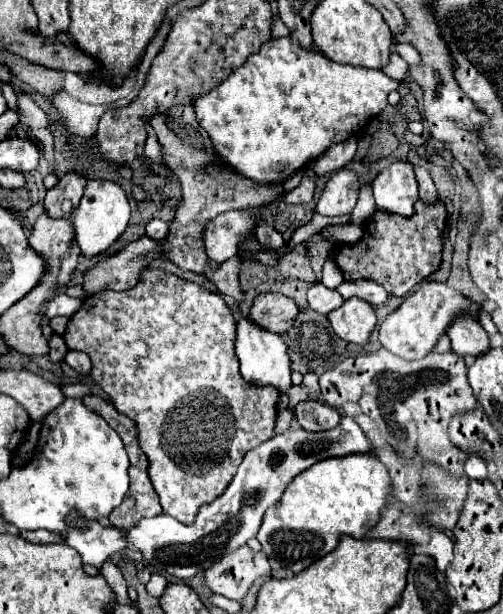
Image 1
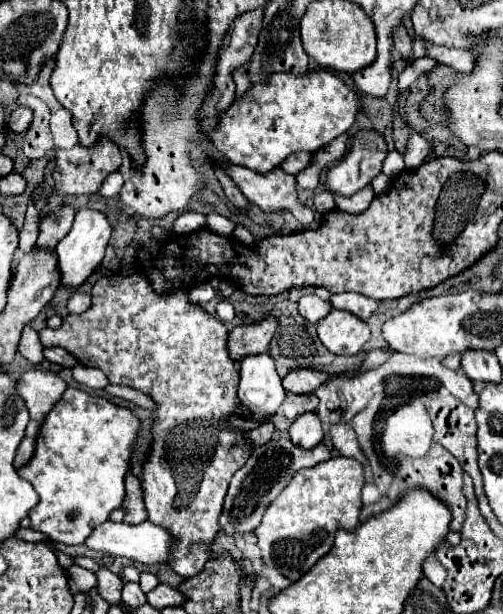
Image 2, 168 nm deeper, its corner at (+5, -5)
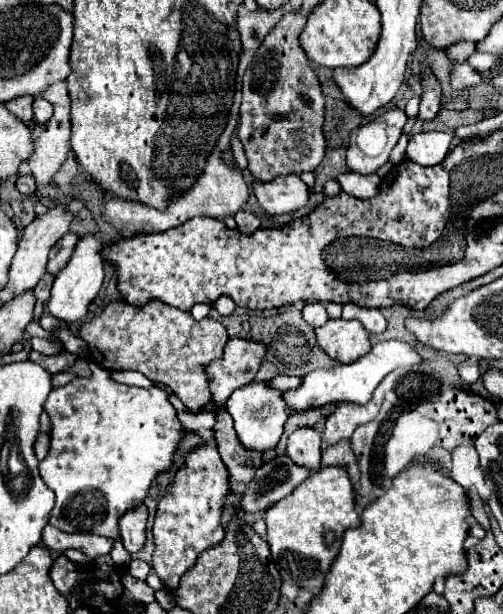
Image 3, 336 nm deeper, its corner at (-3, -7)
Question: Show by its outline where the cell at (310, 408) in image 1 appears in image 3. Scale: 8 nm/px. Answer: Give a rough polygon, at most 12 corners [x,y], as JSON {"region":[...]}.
{"region":[[300,427],[288,437],[294,463],[320,469],[322,435]]}

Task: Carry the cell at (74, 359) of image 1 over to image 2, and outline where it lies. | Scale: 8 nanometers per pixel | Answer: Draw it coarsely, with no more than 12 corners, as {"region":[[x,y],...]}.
{"region":[[44,347],[48,361],[74,367],[76,359],[62,347]]}

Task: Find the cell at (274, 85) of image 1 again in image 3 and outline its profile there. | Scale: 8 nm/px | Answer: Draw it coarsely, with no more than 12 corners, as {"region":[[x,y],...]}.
{"region":[[460,43],[446,51],[446,59],[468,63],[474,43]]}

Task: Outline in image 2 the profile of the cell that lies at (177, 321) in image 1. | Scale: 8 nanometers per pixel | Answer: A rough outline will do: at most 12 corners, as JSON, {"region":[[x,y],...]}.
{"region":[[142,273],[98,279],[44,347],[158,403],[142,473],[198,575],[252,451],[228,329]]}

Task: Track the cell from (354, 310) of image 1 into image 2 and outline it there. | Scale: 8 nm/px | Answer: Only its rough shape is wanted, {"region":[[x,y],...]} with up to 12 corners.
{"region":[[332,309],[318,337],[334,355],[358,355],[370,339],[364,321]]}

